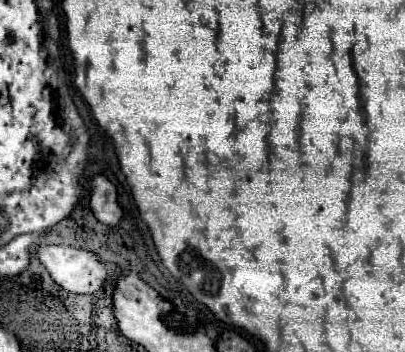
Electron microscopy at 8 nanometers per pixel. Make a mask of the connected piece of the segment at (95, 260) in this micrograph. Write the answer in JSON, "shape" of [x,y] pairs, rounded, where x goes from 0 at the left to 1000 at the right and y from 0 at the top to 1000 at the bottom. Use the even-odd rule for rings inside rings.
{"shape":[[[106,693],[91,705],[91,722],[126,790],[170,830],[225,835],[249,824],[264,795],[259,750],[235,716]]]}

